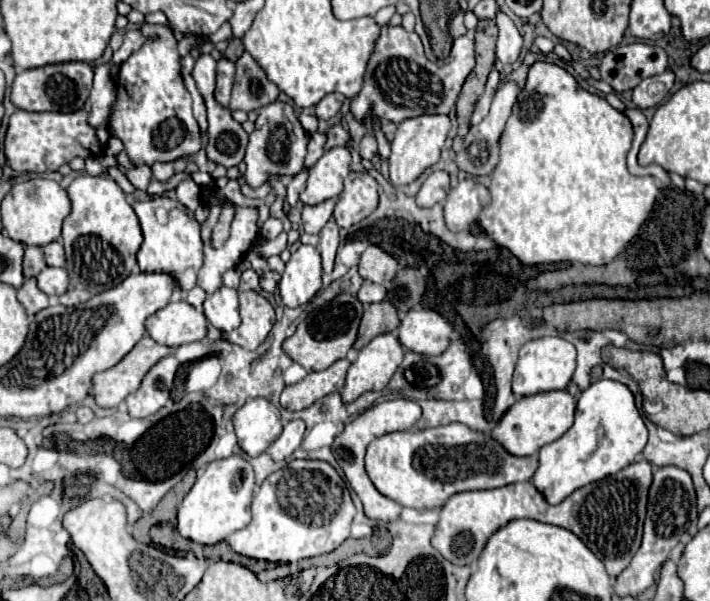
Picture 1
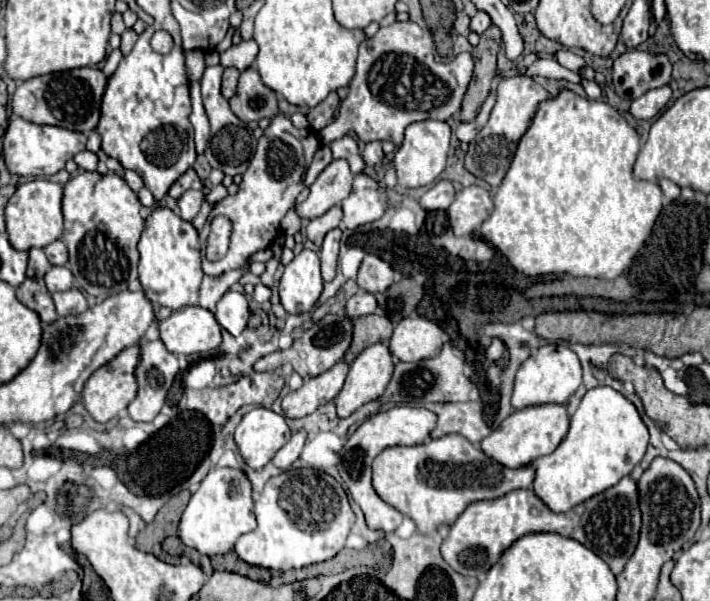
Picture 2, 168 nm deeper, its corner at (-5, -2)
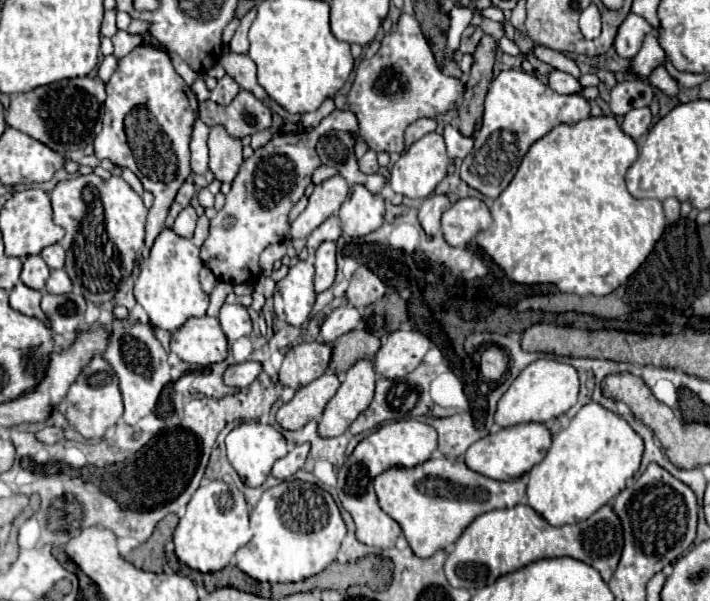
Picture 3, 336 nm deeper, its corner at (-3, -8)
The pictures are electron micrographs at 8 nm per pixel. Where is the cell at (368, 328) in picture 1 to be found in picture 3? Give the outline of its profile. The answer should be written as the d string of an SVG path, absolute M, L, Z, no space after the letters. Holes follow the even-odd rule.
M354 329L348 331L348 335L342 335L334 347L332 347L332 359L330 359L330 371L342 375L346 373L358 359L374 359L376 351L380 349L380 339L368 333L366 329Z

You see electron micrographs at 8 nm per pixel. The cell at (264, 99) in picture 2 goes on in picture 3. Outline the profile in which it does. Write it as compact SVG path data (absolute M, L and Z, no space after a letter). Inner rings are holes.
M240 91L236 99L226 107L216 105L212 99L202 101L200 119L208 127L224 125L228 135L236 139L244 139L272 125L270 109L260 99L256 99L250 91Z

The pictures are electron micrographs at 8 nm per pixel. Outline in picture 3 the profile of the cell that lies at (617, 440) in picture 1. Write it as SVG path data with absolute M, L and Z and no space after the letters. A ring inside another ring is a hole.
M588 403L576 413L570 425L552 439L546 457L538 465L534 465L532 471L528 473L528 487L526 487L528 505L552 527L584 521L588 519L588 515L596 513L600 507L610 503L626 487L626 479L634 477L634 473L640 467L642 451L644 451L642 439L632 431L632 427L622 417L604 409L598 403Z

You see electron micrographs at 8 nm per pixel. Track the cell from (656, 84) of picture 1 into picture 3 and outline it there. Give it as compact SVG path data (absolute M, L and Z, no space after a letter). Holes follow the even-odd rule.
M644 107L644 109L634 109L630 113L624 115L624 121L622 121L622 131L632 137L632 139L640 139L648 127L650 127L650 121L652 121L652 115L650 115L650 109Z

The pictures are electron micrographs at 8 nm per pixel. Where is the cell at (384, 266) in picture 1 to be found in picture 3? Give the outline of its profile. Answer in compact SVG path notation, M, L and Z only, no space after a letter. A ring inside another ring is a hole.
M364 265L356 269L356 273L350 279L350 285L346 289L346 299L356 309L366 307L370 303L376 303L386 293L386 285Z

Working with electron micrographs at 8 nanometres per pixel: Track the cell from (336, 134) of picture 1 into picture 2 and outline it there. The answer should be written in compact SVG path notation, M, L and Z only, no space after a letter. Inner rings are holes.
M346 135L334 143L330 143L330 149L334 153L336 159L346 159L350 163L350 169L352 173L360 173L364 169L364 161L360 157L360 151L358 151L358 143L354 137Z

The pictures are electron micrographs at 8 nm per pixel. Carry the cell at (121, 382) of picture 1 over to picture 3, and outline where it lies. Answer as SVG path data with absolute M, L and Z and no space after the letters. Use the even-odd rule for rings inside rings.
M94 355L64 397L64 417L70 427L74 427L84 439L100 439L104 437L106 429L110 429L118 421L122 411L124 405L118 391L118 379L112 367L100 355Z

